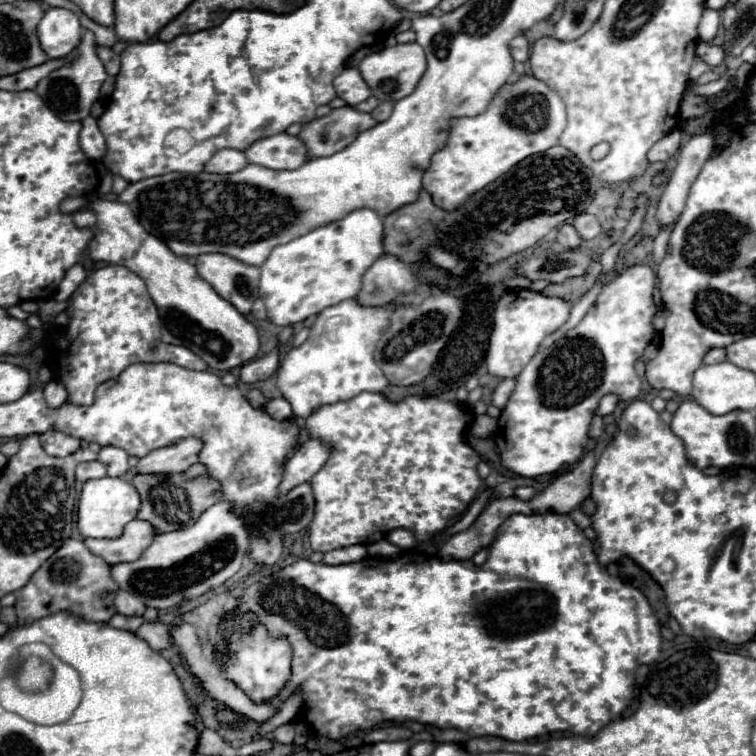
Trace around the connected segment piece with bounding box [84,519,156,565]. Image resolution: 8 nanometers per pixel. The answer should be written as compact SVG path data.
M132 519L126 527L124 533L118 539L84 539L86 547L102 557L106 563L122 563L122 561L134 561L154 539L154 527L142 519Z

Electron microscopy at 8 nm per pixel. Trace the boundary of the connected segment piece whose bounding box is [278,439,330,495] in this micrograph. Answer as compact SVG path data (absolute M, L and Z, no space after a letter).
M308 439L284 465L284 475L278 485L278 493L286 495L286 491L292 491L296 485L306 483L312 475L320 471L320 467L326 463L330 455L330 449L326 443Z

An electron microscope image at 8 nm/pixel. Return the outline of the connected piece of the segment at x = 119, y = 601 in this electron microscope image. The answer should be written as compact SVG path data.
M118 591L114 607L122 615L144 615L146 611L146 605L136 595L130 595L130 591Z

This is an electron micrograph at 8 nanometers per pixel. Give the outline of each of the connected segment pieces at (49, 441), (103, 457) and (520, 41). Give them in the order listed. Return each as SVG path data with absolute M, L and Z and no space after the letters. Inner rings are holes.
M48 431L40 435L40 441L42 441L44 451L52 457L66 457L80 447L80 441L76 437L70 437L60 431Z
M102 447L98 461L106 465L110 477L124 477L128 473L128 469L130 469L126 451L122 451L118 447Z
M518 35L512 43L510 43L510 47L512 47L512 57L516 59L516 61L526 61L528 57L530 57L530 45L528 45L528 41L526 41L526 37L524 35Z

